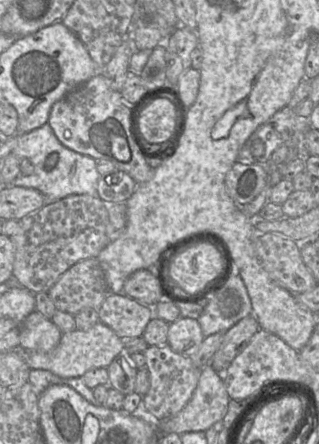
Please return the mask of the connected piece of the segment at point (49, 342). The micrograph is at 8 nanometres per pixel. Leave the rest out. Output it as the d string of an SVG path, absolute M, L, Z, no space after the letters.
M33 311L20 326L18 349L47 353L59 344L61 337L61 331L50 319Z

